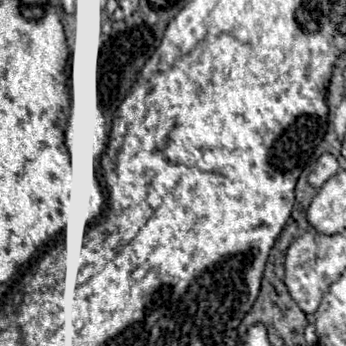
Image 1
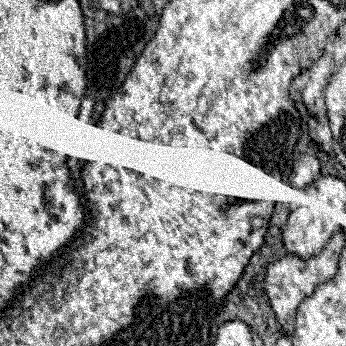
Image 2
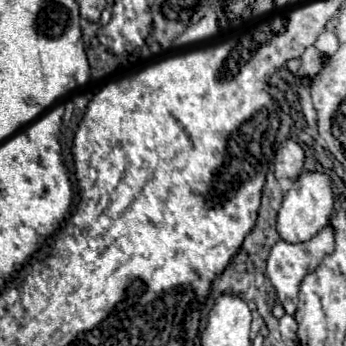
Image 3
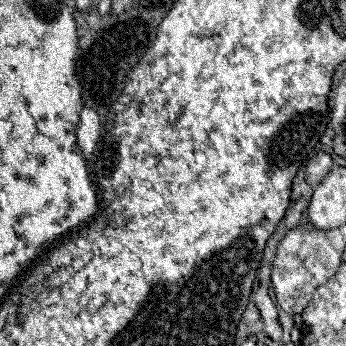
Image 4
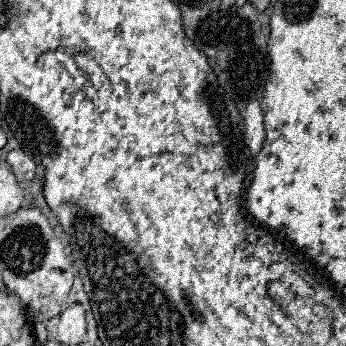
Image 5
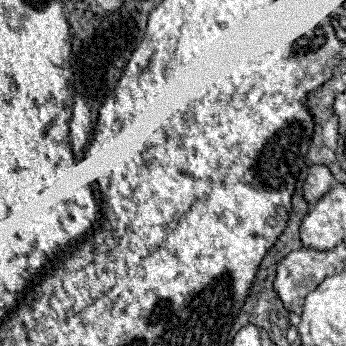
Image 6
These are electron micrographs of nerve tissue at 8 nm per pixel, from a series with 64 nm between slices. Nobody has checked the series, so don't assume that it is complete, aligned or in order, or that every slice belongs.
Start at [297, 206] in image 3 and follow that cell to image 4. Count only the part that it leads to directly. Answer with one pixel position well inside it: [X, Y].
[340, 194]

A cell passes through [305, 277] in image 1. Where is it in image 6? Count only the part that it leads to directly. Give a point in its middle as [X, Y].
[300, 273]

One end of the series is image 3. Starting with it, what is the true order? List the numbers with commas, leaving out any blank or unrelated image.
3, 2, 6, 1, 4, 5

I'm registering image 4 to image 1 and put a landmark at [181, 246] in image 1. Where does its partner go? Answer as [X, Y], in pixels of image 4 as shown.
[171, 245]

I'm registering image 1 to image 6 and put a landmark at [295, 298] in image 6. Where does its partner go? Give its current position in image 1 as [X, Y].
[307, 294]

